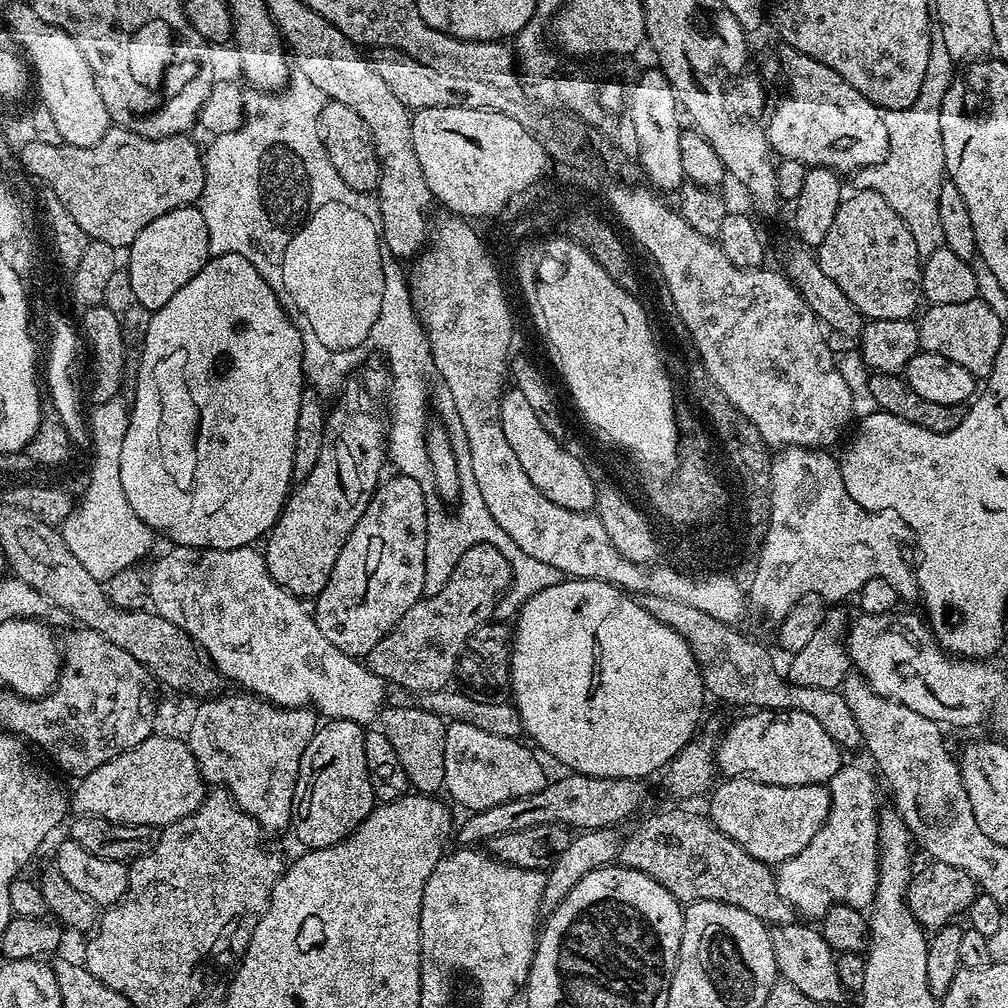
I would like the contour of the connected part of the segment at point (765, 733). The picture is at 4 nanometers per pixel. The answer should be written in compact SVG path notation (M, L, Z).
M752 710L736 720L715 745L715 767L721 777L745 776L774 786L824 784L842 766L842 749L810 714Z

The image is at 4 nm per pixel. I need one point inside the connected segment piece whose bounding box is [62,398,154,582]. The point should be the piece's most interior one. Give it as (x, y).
(103, 532)

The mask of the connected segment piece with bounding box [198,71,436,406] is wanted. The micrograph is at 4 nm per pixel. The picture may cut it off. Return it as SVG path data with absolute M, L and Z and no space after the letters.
M293 71L288 87L279 92L249 91L244 98L245 118L243 126L230 134L222 134L209 139L208 148L206 144L202 152L204 157L204 189L198 201L202 218L206 218L208 251L212 256L238 254L242 258L246 258L246 262L250 262L250 266L254 266L254 270L258 270L258 274L262 274L262 278L266 278L270 290L274 290L278 302L284 308L284 313L300 331L302 346L304 347L304 378L317 393L325 394L324 392L332 391L335 393L355 373L352 371L377 348L378 351L384 352L385 358L388 359L388 368L392 371L393 380L390 382L390 391L420 392L420 406L430 406L430 386L428 383L434 380L436 367L430 350L428 334L424 331L424 326L420 323L420 317L417 316L412 303L409 281L405 277L404 280L400 277L400 268L396 265L399 264L397 257L393 256L384 241L382 214L377 197L346 186L346 182L342 182L342 178L338 178L338 170L334 170L334 166L326 154L326 146L320 137L320 115L325 103L326 97L322 94L322 90L318 90L318 86L314 86L314 82L310 82L310 78L306 78L306 74Z

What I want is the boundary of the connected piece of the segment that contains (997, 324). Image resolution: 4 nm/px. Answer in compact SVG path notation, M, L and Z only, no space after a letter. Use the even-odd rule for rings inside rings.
M983 298L970 302L954 302L954 306L934 304L925 307L923 312L918 320L921 349L942 354L942 358L950 358L950 362L958 362L958 366L970 370L974 377L987 377L988 371L994 366L998 346L1002 346L1002 338L1006 334L999 314Z

